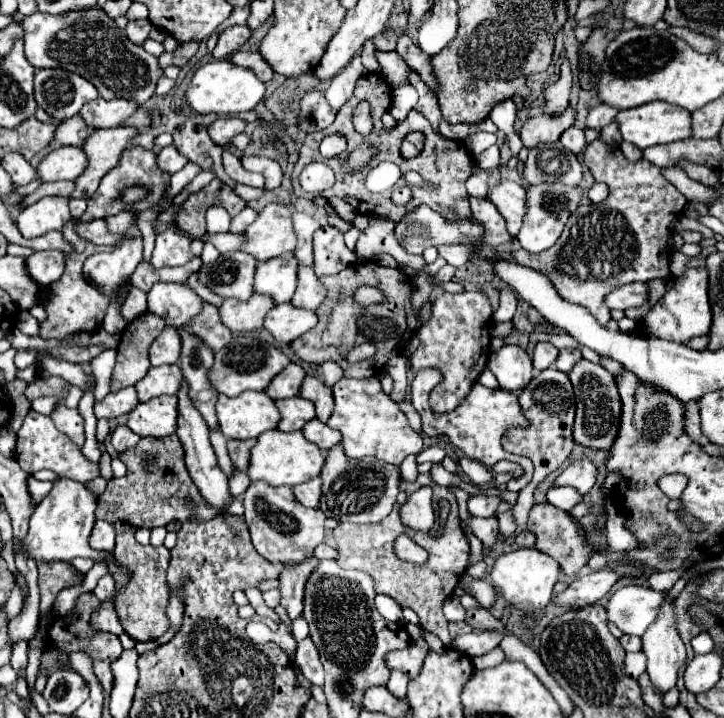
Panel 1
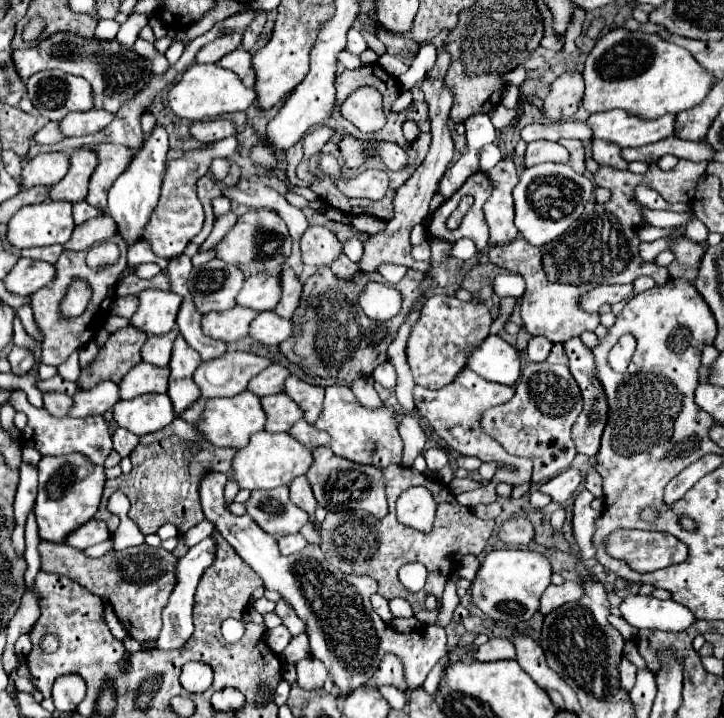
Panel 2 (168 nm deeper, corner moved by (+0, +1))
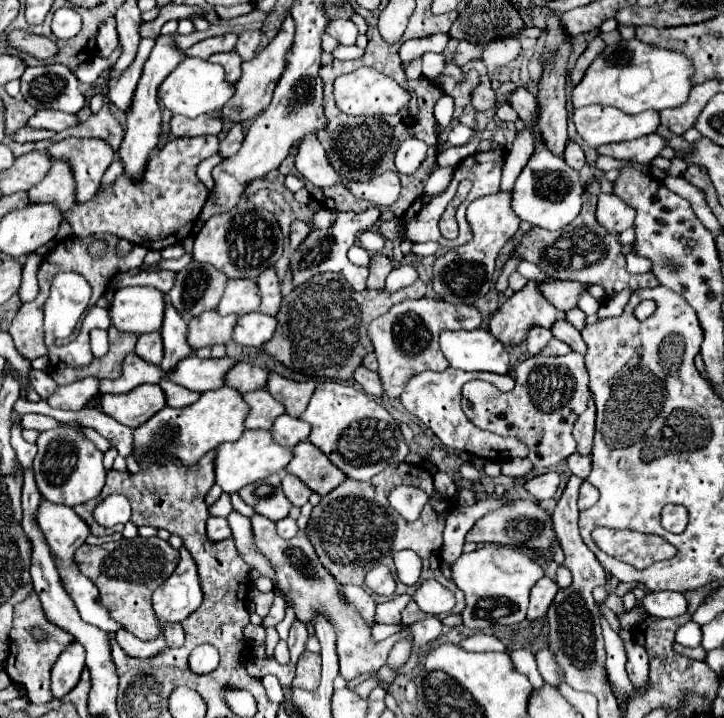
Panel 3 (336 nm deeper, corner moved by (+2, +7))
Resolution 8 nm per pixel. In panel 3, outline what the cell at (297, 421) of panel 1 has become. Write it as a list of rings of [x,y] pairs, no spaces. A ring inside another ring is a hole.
[[[265,388],[247,392],[243,394],[243,398],[251,406],[251,412],[245,420],[245,428],[267,428],[269,430],[275,418],[285,414],[285,406],[279,400],[275,400]]]

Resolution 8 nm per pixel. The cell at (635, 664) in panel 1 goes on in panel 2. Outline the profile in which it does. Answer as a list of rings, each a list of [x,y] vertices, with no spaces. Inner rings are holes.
[[[623,658],[623,660],[619,662],[619,684],[621,684],[621,690],[629,692],[629,690],[633,688],[633,684],[635,684],[635,674],[637,674],[637,668],[635,668],[627,658]]]

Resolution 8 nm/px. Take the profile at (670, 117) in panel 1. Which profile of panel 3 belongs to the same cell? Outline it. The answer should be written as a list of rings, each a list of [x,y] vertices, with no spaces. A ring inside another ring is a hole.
[[[583,106],[573,112],[573,122],[581,138],[589,146],[599,148],[601,144],[611,144],[601,140],[623,142],[653,134],[657,132],[661,118],[659,112],[641,112],[639,116],[631,116],[611,106]]]

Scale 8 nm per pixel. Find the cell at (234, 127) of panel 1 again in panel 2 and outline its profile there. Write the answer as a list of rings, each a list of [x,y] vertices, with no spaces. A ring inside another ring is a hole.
[[[207,120],[207,122],[193,122],[189,126],[191,138],[211,144],[217,140],[223,140],[227,136],[235,136],[235,126],[229,120]]]

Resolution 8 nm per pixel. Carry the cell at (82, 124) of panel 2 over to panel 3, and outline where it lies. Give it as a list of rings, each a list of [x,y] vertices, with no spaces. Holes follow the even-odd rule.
[[[39,110],[27,124],[33,128],[47,128],[53,132],[61,132],[61,130],[77,126],[79,118],[77,114],[67,114],[59,110]]]

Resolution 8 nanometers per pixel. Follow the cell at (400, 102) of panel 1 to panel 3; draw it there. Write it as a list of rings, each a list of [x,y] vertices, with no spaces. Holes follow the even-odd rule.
[[[433,52],[423,54],[421,60],[423,60],[423,76],[427,76],[431,80],[437,78],[447,64],[447,58],[443,54],[433,54]]]

